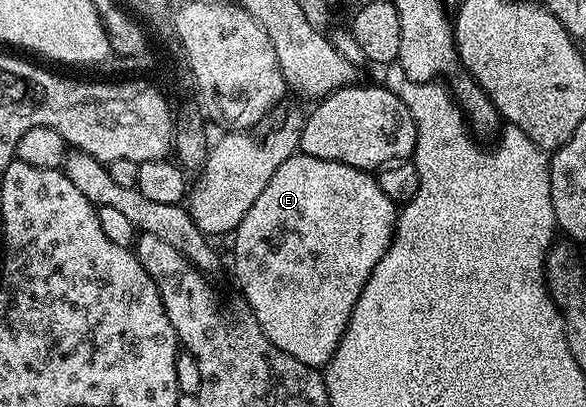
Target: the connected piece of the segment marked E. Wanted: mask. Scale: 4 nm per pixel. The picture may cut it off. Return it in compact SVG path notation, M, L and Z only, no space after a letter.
M299 151L293 157L288 157L286 163L282 163L282 167L278 167L278 171L274 171L274 175L270 175L270 183L266 183L262 195L258 195L258 199L254 199L254 207L250 207L250 211L246 211L242 223L236 228L238 240L230 253L232 265L236 268L236 281L240 284L241 291L244 292L241 293L243 300L248 302L254 319L258 319L258 327L262 327L266 339L270 339L270 343L274 343L274 347L286 351L286 355L294 355L294 359L298 359L298 363L306 363L311 369L327 366L350 323L350 315L362 295L362 287L366 287L378 259L382 259L382 255L386 255L386 251L390 247L397 216L397 202L388 198L386 191L382 191L379 180L371 172L355 169L346 163L314 159Z

